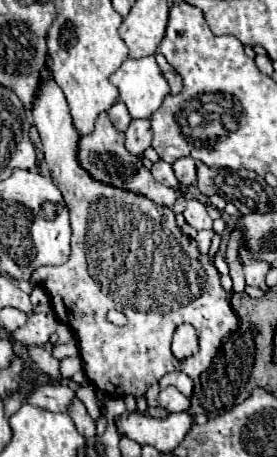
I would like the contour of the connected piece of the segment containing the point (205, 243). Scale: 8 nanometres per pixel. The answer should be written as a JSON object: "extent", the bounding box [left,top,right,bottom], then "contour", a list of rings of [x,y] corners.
{"extent":[196,229,214,253],"contour":[[[212,229],[200,231],[200,233],[196,235],[196,243],[198,243],[198,249],[200,249],[200,253],[208,253],[208,251],[210,251],[212,237],[214,237],[214,231],[212,231]]]}

